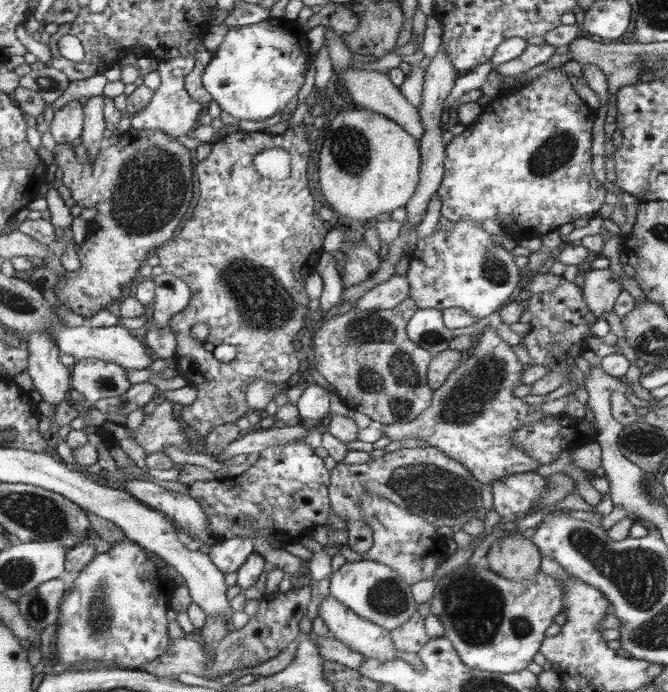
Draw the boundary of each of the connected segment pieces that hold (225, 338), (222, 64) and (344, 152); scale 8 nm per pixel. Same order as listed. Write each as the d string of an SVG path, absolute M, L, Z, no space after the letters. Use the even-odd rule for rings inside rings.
M301 122L295 125L293 128L289 127L283 134L273 135L265 134L262 132L245 132L245 131L235 131L229 132L226 136L222 136L218 141L212 144L212 150L208 157L201 162L194 165L195 176L198 177L198 190L200 190L200 198L193 211L193 217L186 221L180 234L172 242L164 243L162 246L158 247L156 251L158 258L160 259L160 266L163 268L164 272L173 274L178 278L181 278L191 290L190 302L188 306L178 312L178 314L173 314L169 320L170 329L172 333L176 335L177 341L177 351L174 358L175 370L178 371L179 376L182 376L188 385L194 385L198 391L196 400L188 406L178 407L177 413L179 415L180 421L189 428L192 432L192 436L198 436L200 438L205 438L205 436L218 425L221 424L232 424L235 423L239 418L244 418L251 410L247 409L245 405L245 393L246 387L250 383L262 379L266 383L276 385L279 383L287 383L288 379L292 374L298 372L300 368L300 360L296 356L296 348L294 348L294 338L296 334L304 328L304 318L306 318L306 312L308 312L308 302L310 302L310 297L305 289L305 280L307 276L310 276L314 271L317 270L317 264L320 255L323 253L322 250L322 240L325 240L324 236L326 234L326 228L324 228L324 221L320 220L316 216L316 200L308 188L308 162L310 162L310 152L312 152L312 144L308 144L308 134L306 132L306 125ZM278 147L287 150L291 154L291 176L287 180L272 180L271 178L264 178L258 171L254 168L253 158L268 150L269 148ZM204 323L208 324L210 327L210 334L206 340L198 340L198 338L192 338L192 326L194 324ZM221 344L229 344L236 347L238 355L236 358L224 364L220 360L216 360L213 356L213 349ZM265 359L272 359L276 363L276 370L270 373L265 370L262 366L262 361Z
M270 16L256 24L231 27L204 69L201 78L203 87L210 93L211 100L219 104L222 112L228 112L240 121L264 121L274 114L280 114L296 98L302 84L306 82L306 60L310 56L306 33L304 27L296 20L286 20L284 16L279 18ZM274 44L276 44L276 50L284 52L284 56L274 56L276 54Z
M355 107L348 112L340 112L326 129L326 136L320 150L320 188L340 221L355 228L362 228L366 221L378 214L392 212L406 206L417 192L421 178L421 140L415 139L400 124L392 119L376 114L372 110Z

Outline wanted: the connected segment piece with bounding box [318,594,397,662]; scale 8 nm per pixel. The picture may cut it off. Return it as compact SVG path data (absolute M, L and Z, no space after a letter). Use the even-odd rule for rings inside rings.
M331 594L323 598L318 615L328 627L329 636L340 639L352 650L380 662L397 658L391 631L354 614Z

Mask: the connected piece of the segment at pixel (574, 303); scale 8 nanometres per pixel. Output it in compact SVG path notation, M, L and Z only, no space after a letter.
M564 278L553 291L534 293L523 304L524 309L531 312L532 316L530 330L520 341L520 345L527 348L532 358L532 365L526 366L546 366L550 368L550 372L564 374L564 383L576 382L571 365L575 364L575 359L582 353L591 350L586 340L592 336L590 326L596 323L596 314L589 309L582 289Z

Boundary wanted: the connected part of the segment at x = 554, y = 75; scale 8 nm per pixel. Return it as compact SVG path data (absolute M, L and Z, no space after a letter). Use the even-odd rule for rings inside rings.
M554 67L545 70L542 76L538 77L528 86L523 86L519 90L502 95L502 97L492 98L485 106L482 114L472 126L469 126L463 134L455 136L448 145L445 146L445 173L441 180L440 188L435 192L442 202L441 215L451 222L460 222L461 220L470 220L472 222L483 222L486 220L496 220L504 230L511 233L514 241L519 238L541 238L548 234L550 230L556 230L562 224L578 220L578 216L590 216L598 212L604 204L604 184L594 180L592 174L592 126L596 118L596 112L584 104L584 100L574 92L570 78L561 71L560 67Z

